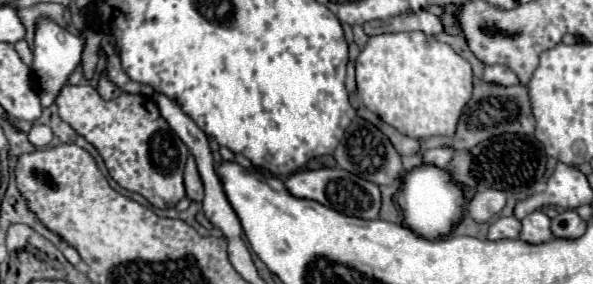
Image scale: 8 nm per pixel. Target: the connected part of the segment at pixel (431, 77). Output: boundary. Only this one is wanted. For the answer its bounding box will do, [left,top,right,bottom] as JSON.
[356,32,472,140]

